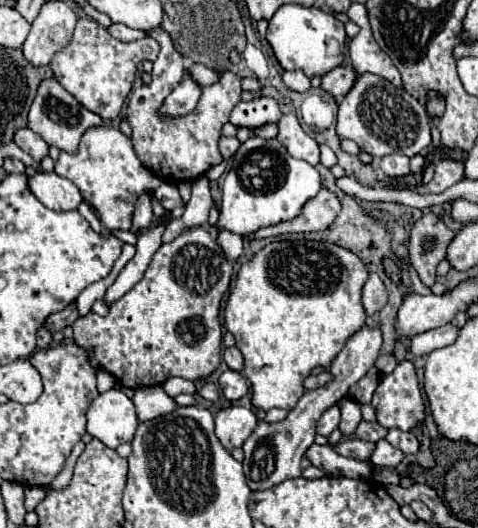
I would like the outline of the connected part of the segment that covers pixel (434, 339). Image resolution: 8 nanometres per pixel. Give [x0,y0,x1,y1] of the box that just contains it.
[411,323,459,355]

